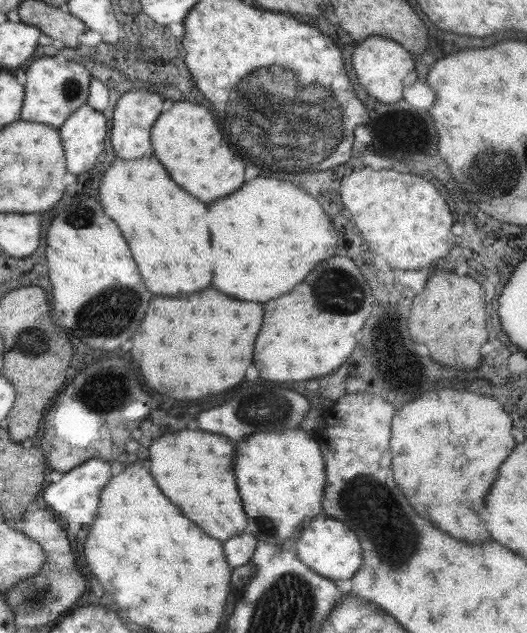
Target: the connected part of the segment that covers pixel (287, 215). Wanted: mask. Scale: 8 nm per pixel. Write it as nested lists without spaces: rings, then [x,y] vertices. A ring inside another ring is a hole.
[[[254,178],[248,180],[234,194],[214,200],[208,204],[210,212],[210,288],[230,294],[232,298],[246,302],[266,302],[290,292],[298,282],[302,282],[318,262],[334,256],[336,232],[332,228],[330,218],[322,212],[320,204],[298,190],[290,182],[270,180],[270,178]]]

